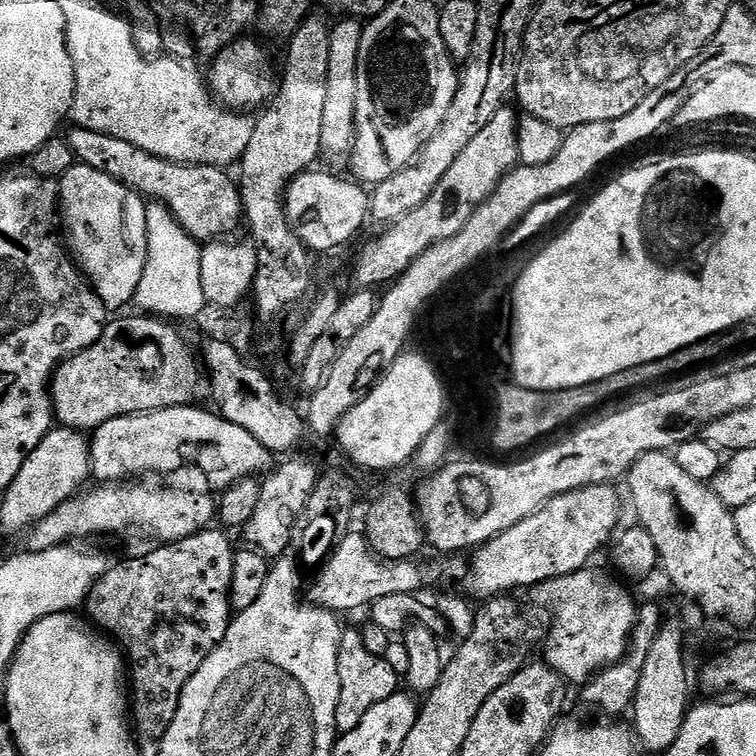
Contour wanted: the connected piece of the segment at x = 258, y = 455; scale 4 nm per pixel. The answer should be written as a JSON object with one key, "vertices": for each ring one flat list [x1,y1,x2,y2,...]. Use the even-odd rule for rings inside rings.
{"vertices":[[186,404,156,409,153,412,145,410,132,416,116,417,104,425,98,425,90,436,92,476,100,482,128,482,133,478,151,477,148,476,151,472,164,476,167,472,178,471,183,464,197,464,208,475,209,482,216,490,223,490,247,476,259,477,260,472,267,473,273,467,273,453,264,449,261,442,249,431,224,420,215,411,207,412,206,409,198,407]]}

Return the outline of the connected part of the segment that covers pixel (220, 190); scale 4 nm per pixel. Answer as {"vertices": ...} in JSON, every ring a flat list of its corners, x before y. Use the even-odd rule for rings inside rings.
{"vertices":[[72,126,67,129,67,132,68,145,73,157,79,163,110,174,110,178,122,182,127,188,140,193,149,201,165,204,172,211,173,218,184,227,186,234,193,236,197,242,211,242,227,237,232,234,228,232,234,231,239,224,241,227,244,207,240,201,240,189,237,181,233,177,231,180,225,169,211,168,208,164,175,164,169,160,146,154,146,150,138,150,138,146,130,146,130,142,122,142,122,138,107,136,98,130,86,130]]}

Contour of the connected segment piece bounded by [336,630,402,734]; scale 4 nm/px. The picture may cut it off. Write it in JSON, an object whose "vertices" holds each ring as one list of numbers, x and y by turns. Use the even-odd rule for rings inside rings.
{"vertices":[[360,630,341,631,340,645,338,646,338,710,336,711,336,730,343,734,354,730,362,718,366,718,366,710,378,706,378,702,386,702,402,684,401,673,396,672,378,654,370,654,363,644,363,634]]}

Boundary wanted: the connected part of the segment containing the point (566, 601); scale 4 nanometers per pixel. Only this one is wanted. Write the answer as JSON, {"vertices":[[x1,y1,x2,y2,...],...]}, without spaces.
{"vertices":[[589,566,580,568,573,576,560,576,557,580,547,580,545,584,539,585,541,602,552,607,552,629,549,632,547,629,542,640,542,660,558,675,564,677,569,685,587,684,597,672,619,662,630,647,632,631,636,625,638,600,619,584,621,581,615,575,612,576,599,572,595,566]]}

